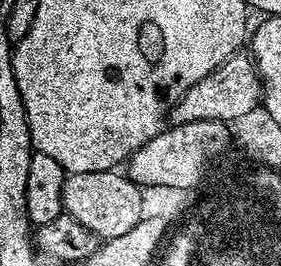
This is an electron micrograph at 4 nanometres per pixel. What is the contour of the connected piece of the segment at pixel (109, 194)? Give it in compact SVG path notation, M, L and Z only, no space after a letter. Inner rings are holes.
M119 171L106 173L73 173L65 179L63 211L73 215L79 223L85 223L101 239L125 235L145 216L144 190L138 183Z

